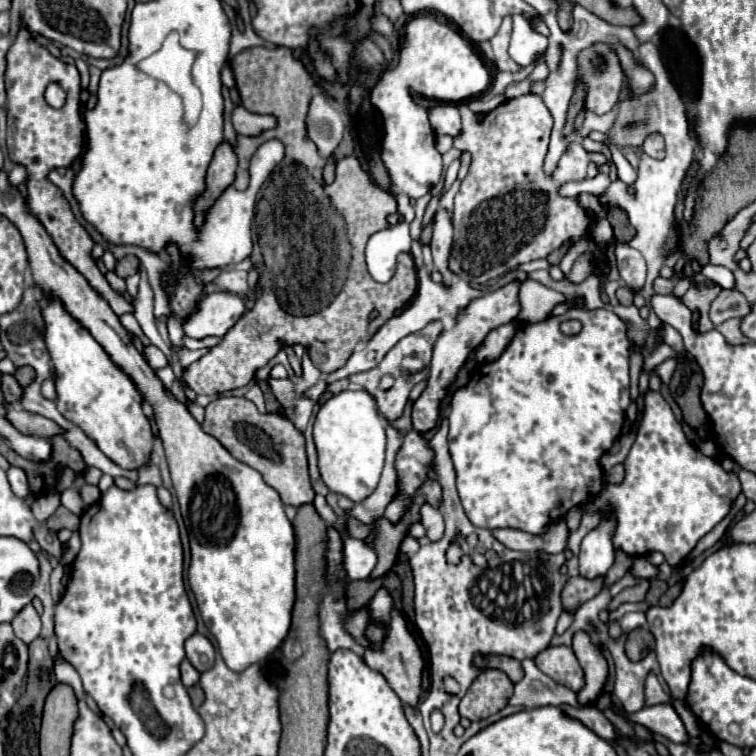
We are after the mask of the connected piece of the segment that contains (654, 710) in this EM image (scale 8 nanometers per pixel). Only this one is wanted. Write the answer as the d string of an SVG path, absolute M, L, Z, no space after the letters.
M670 703L654 705L654 707L644 707L644 709L640 709L638 713L634 714L621 712L615 707L613 709L623 718L644 725L648 731L658 733L658 735L664 735L672 743L686 743L686 745L690 745L688 733L684 729L678 713L670 707Z

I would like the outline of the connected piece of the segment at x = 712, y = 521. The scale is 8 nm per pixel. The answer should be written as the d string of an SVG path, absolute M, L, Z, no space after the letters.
M646 393L646 413L638 429L638 437L624 461L626 477L620 485L606 485L602 493L594 499L600 511L614 511L618 529L614 535L614 547L628 555L648 555L650 551L660 551L672 567L678 567L682 559L696 547L696 543L712 531L732 509L732 501L740 495L742 487L738 475L724 471L724 467L702 455L700 450L686 439L682 425L674 417L674 411L664 401L660 393Z

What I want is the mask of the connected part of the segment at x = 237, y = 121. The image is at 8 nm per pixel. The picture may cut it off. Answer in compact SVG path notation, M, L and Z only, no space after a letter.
M242 105L234 109L232 123L234 123L234 129L246 137L256 137L262 131L276 127L276 119L272 115L256 115L246 111Z

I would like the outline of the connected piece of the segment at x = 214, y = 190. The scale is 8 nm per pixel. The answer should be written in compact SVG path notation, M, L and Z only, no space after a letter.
M222 141L216 151L214 151L214 159L208 167L208 175L206 175L206 191L204 195L196 201L196 225L200 225L204 221L204 213L208 211L208 207L214 203L214 199L228 187L232 185L236 177L236 153L232 151L232 145Z

